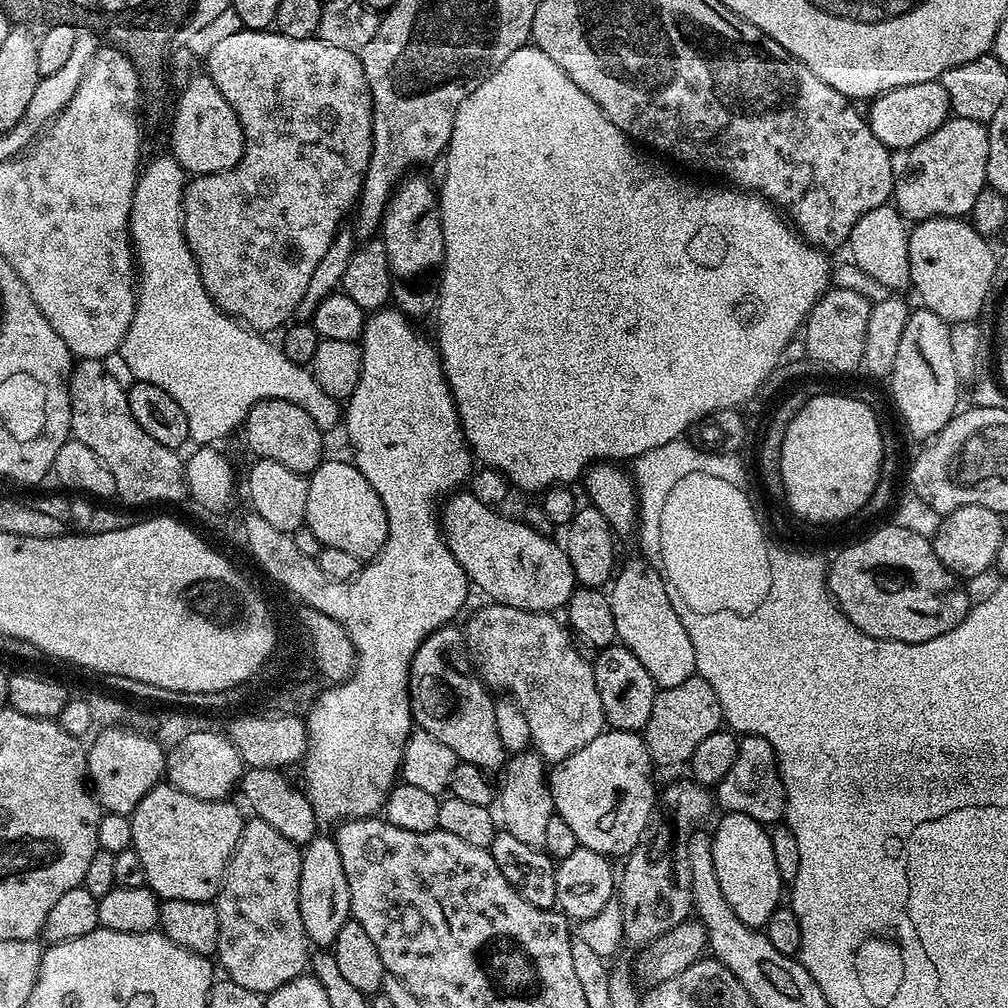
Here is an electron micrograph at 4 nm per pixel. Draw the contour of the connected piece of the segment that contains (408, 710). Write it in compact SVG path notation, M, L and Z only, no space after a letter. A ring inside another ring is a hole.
M385 306L365 319L362 378L358 378L358 386L347 400L342 416L356 455L355 466L366 482L374 486L386 510L388 537L376 559L361 567L360 575L322 586L320 612L334 618L348 632L355 652L355 671L345 682L333 683L324 693L320 692L306 715L308 750L302 760L302 791L320 822L363 820L375 817L383 809L389 790L397 783L400 759L414 731L412 699L408 697L408 671L414 654L430 633L455 621L452 619L468 600L470 581L444 543L438 523L438 501L463 485L460 483L467 478L474 457L464 438L452 388L444 377L440 349L415 327L419 328L392 306Z

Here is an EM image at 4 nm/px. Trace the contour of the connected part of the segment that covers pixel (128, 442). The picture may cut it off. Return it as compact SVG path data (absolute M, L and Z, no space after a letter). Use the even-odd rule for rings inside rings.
M79 359L73 365L72 375L69 377L68 392L71 394L71 437L82 442L84 446L88 446L90 450L94 450L94 454L97 454L98 458L103 461L107 469L110 470L110 474L113 474L118 500L121 499L124 503L132 506L140 506L154 502L178 502L182 498L185 499L187 497L187 480L184 472L185 461L182 458L180 460L180 454L175 449L168 448L160 442L154 441L154 438L150 437L150 434L146 434L146 432L138 426L138 422L134 419L134 414L130 411L127 389L116 382L116 380L106 372L103 361L96 359Z

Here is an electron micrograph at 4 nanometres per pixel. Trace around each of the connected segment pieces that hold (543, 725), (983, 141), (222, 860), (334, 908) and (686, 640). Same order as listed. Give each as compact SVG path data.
M497 602L485 603L485 608L480 608L468 620L468 632L466 628L466 644L469 649L473 648L478 655L484 659L484 676L482 680L489 689L505 688L505 693L510 694L511 699L516 701L517 706L526 714L526 722L530 722L530 730L532 731L532 744L535 751L544 757L549 765L555 766L560 764L566 758L570 758L570 754L574 754L574 750L582 750L582 746L586 746L586 742L594 742L594 738L598 738L598 734L605 731L606 721L604 719L604 711L602 710L602 698L598 698L598 686L596 679L592 673L592 664L582 660L581 655L575 650L573 637L570 635L569 629L563 623L560 624L557 618L551 612L531 612L530 610L522 610L521 608L511 608L505 604Z
M952 116L934 134L907 149L908 173L894 184L894 206L908 222L935 216L964 218L988 183L986 162L990 158L988 125L983 120Z
M161 782L155 788L150 790L150 794L146 794L146 798L142 798L142 802L138 802L138 806L130 817L132 822L132 849L138 854L138 858L142 858L142 867L146 870L146 885L151 888L161 901L165 900L189 900L190 902L209 902L215 901L217 892L220 891L220 883L224 881L224 872L228 868L228 861L231 860L234 850L240 841L240 835L246 823L246 816L243 816L238 809L232 805L231 799L226 800L199 800L190 794L186 794L182 790L175 788L173 784Z
M317 835L316 839L303 845L300 857L300 885L298 886L298 906L302 914L304 929L309 941L316 946L331 946L338 930L350 918L350 886L342 870L342 858L336 849L335 839Z
M637 556L625 565L623 563L611 588L608 597L614 611L617 639L642 662L657 687L678 686L686 678L695 675L696 659L692 642L666 594L661 575L648 561Z

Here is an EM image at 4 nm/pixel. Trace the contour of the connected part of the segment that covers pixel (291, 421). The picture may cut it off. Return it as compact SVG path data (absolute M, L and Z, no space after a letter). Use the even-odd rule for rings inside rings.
M260 400L253 404L242 425L244 440L253 452L253 457L262 460L282 462L286 470L294 470L300 476L307 477L325 459L325 433L302 410L302 406L294 406L294 402L285 400Z

